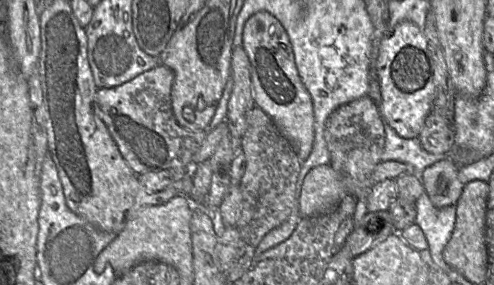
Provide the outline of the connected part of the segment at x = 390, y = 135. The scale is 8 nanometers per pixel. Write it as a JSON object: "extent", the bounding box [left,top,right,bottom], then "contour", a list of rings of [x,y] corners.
{"extent":[381,122,447,175],"contour":[[[384,122],[385,145],[381,155],[381,162],[398,161],[408,164],[414,175],[419,175],[428,166],[444,159],[447,154],[431,154],[426,152],[418,138],[405,139],[399,136]]]}

